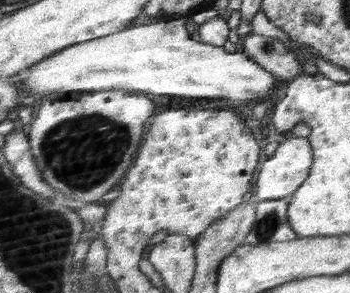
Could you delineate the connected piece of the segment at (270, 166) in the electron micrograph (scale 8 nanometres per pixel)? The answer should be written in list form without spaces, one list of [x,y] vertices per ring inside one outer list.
[[[294,135],[288,140],[282,140],[275,154],[266,159],[258,173],[255,199],[266,201],[292,195],[310,177],[313,165],[314,148],[310,138]]]

